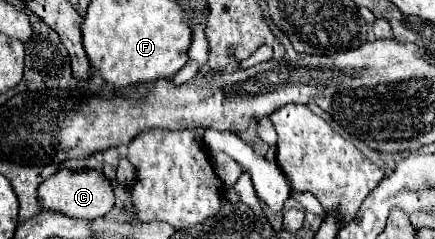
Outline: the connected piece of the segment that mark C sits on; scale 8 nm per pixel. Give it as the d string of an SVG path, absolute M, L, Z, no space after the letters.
M60 169L60 173L54 173L52 177L48 177L48 181L44 181L44 185L40 185L38 201L46 211L58 211L72 219L94 221L98 217L104 217L114 207L114 193L110 181L100 171Z

